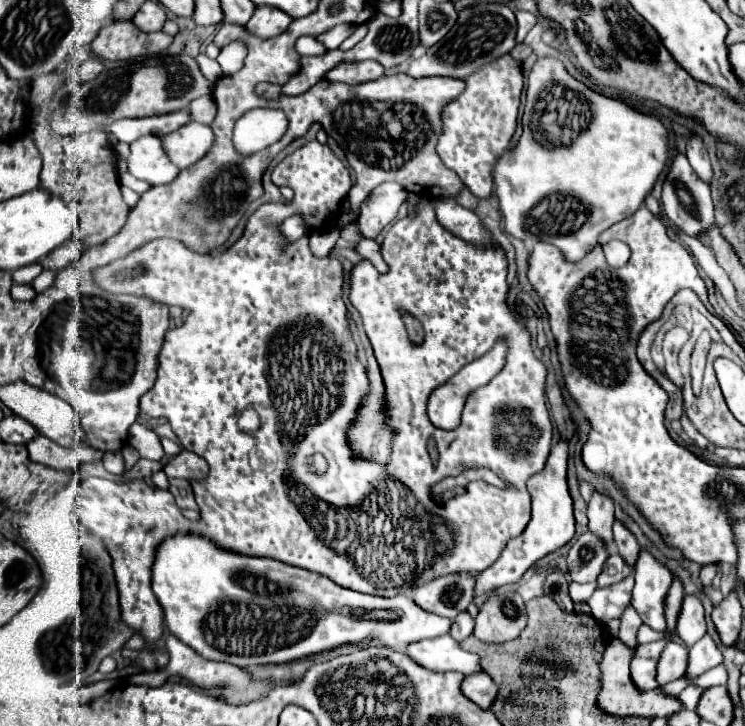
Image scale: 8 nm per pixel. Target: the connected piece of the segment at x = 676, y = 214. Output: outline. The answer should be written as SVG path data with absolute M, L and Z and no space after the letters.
M677 152L673 158L673 164L669 168L669 174L663 182L663 192L661 192L661 204L663 204L663 212L665 216L679 228L683 228L689 236L699 238L701 232L705 232L707 228L711 228L715 224L713 218L713 202L711 202L711 190L709 186L699 180L687 160L685 154Z

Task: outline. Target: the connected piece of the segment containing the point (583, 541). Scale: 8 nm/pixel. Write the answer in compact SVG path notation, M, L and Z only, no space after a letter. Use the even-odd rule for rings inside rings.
M585 532L583 536L575 540L567 556L571 580L573 582L595 582L607 558L609 554L607 554L605 544L591 532Z

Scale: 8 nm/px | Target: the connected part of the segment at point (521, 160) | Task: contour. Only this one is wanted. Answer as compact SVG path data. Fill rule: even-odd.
M549 56L539 58L533 66L533 72L527 78L527 102L525 102L522 124L523 134L517 146L513 150L507 150L493 168L495 194L505 218L505 230L521 240L527 236L537 236L537 240L539 236L541 238L549 236L549 242L561 250L567 262L577 262L583 256L587 256L597 246L597 240L603 230L607 230L615 222L625 220L643 204L645 196L651 192L667 160L667 150L669 150L667 130L655 116L641 114L621 100L613 100L603 94L597 94L589 86L569 76L565 66L557 58L549 58ZM561 84L567 84L567 88L575 88L575 92L583 92L583 96L591 100L591 112L595 112L595 120L591 120L588 127L572 141L571 148L545 148L533 138L531 117L540 94L543 96L543 92L551 90L551 86L561 86Z

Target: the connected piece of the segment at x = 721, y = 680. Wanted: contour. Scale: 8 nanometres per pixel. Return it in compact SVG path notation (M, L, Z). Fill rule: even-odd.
M719 664L719 666L711 668L709 672L705 672L703 676L699 676L699 678L695 680L695 684L697 684L697 686L701 686L703 690L705 690L705 688L711 688L711 686L725 684L725 682L727 682L727 670L725 670L725 666L723 666L723 664Z

